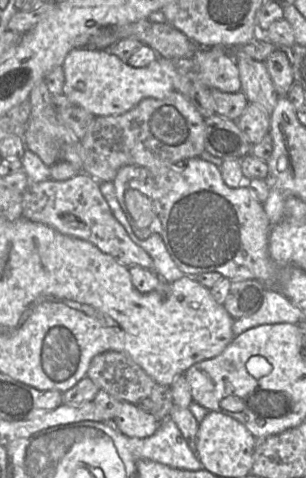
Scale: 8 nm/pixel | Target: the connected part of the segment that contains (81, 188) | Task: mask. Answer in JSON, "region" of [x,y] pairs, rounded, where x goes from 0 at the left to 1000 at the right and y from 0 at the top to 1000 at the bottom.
{"region":[[[275,360],[209,379],[157,374],[95,387],[75,404],[72,454],[294,506],[399,554],[451,554],[500,565],[493,538],[428,502],[405,473],[373,454],[327,400],[327,381]]]}

